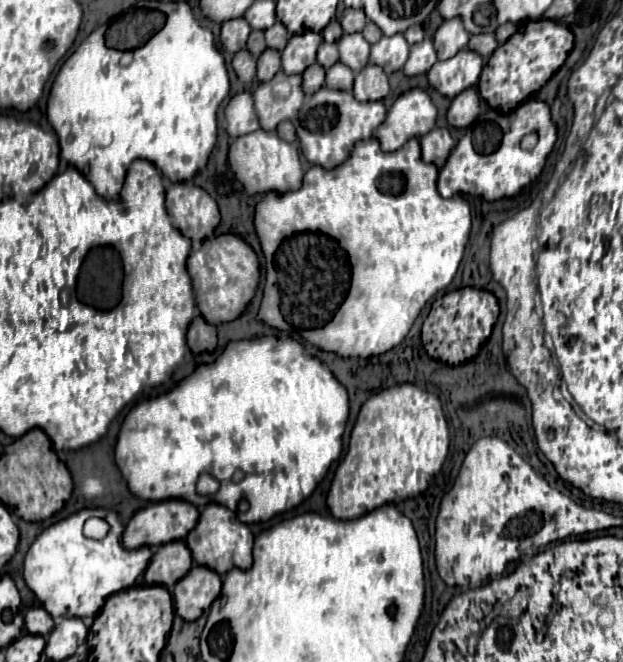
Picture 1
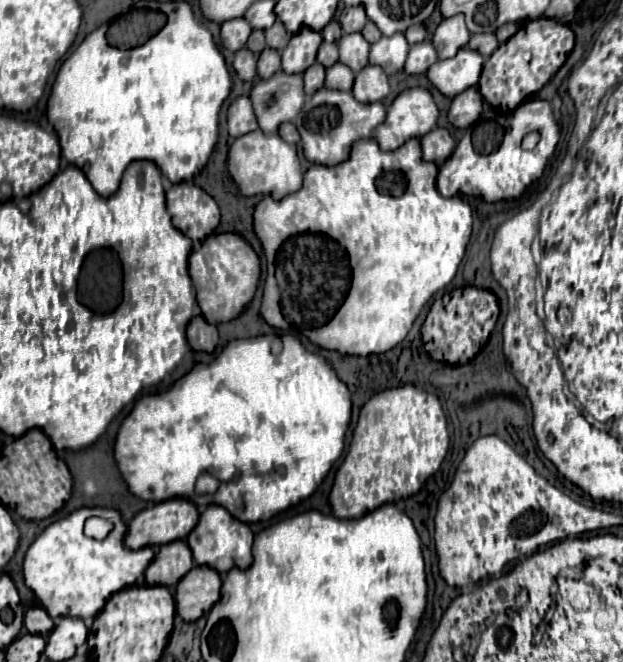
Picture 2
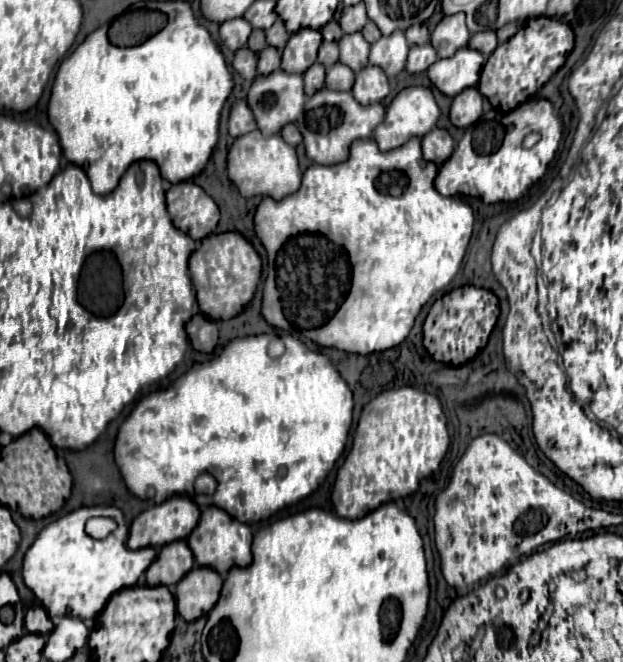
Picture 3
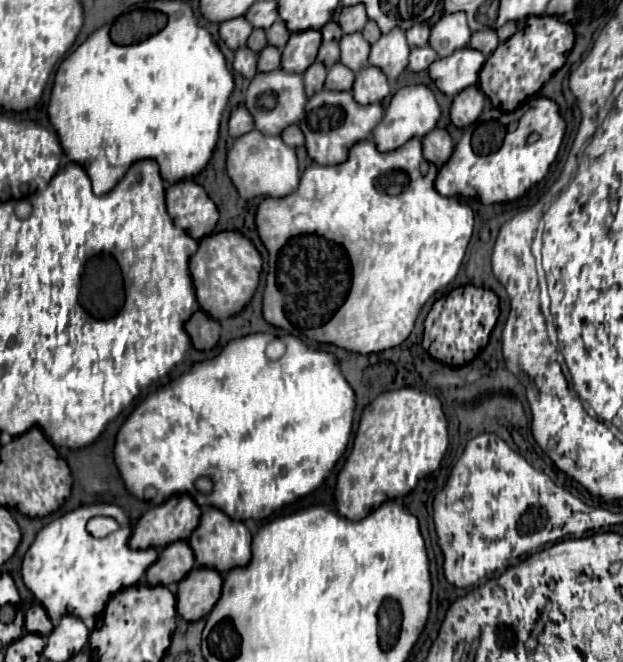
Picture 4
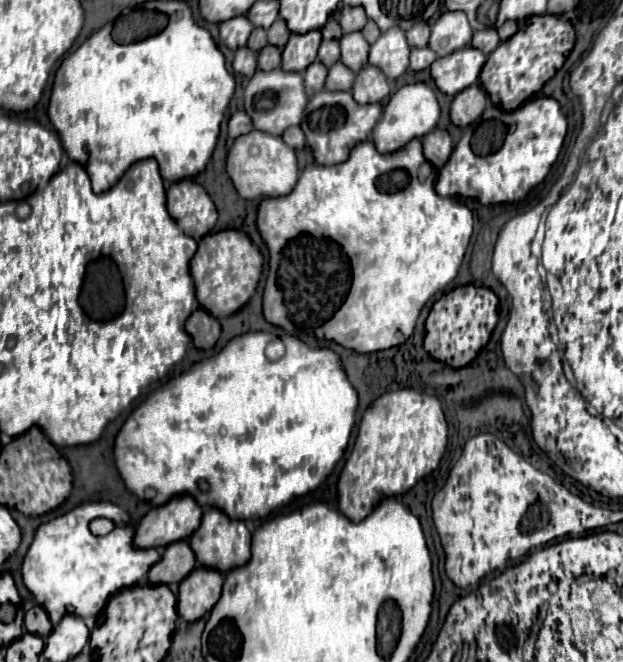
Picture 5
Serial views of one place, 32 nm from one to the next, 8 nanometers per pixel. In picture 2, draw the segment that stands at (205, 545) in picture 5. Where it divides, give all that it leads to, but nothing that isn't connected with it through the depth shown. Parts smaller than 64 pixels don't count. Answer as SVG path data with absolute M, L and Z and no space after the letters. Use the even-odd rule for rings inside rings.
M210 504L202 514L200 522L196 524L194 532L186 538L196 564L214 568L218 574L226 574L230 568L250 568L252 564L252 530L248 524L236 520L226 508Z

